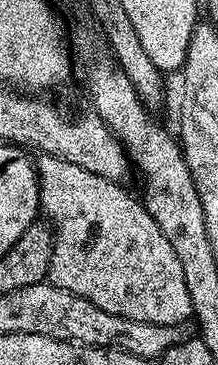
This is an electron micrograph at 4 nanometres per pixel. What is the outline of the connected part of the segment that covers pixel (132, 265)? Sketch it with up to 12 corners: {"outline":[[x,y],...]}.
{"outline":[[38,154],[49,281],[148,324],[192,314],[125,185]]}

